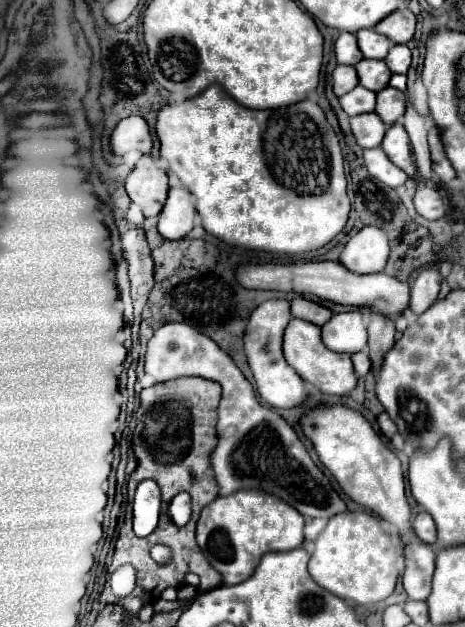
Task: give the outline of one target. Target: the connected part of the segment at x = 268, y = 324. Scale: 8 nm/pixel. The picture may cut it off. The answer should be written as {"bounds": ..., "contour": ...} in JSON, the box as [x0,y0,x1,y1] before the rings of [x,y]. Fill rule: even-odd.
{"bounds":[245,299,309,409],"contour":[[[271,299],[261,303],[249,317],[249,327],[245,329],[245,355],[253,371],[257,391],[265,403],[277,409],[299,407],[309,399],[305,381],[287,365],[283,357],[283,333],[291,321],[289,303],[285,299]]]}

